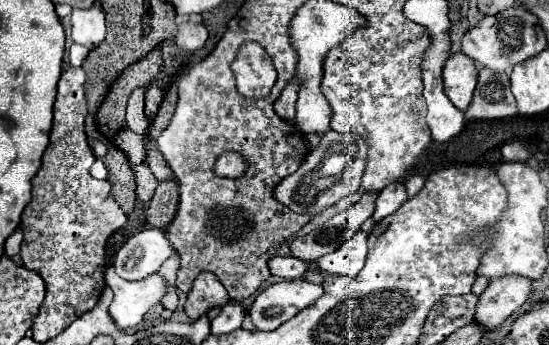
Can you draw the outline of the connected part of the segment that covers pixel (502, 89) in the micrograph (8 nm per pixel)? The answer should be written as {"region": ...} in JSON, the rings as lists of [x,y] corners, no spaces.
{"region":[[[479,69],[479,83],[469,109],[465,111],[467,121],[491,121],[509,119],[517,115],[515,97],[509,89],[509,75],[491,69]]]}

